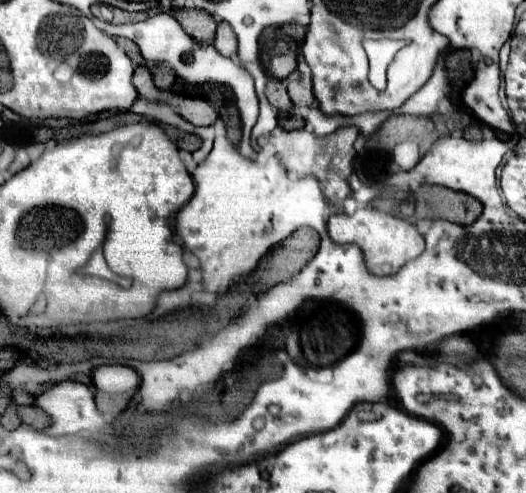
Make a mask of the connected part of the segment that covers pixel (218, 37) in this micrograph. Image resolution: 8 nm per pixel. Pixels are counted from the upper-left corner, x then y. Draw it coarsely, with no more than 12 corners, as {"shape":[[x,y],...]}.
{"shape":[[227,23],[217,25],[213,47],[235,57],[237,37]]}

